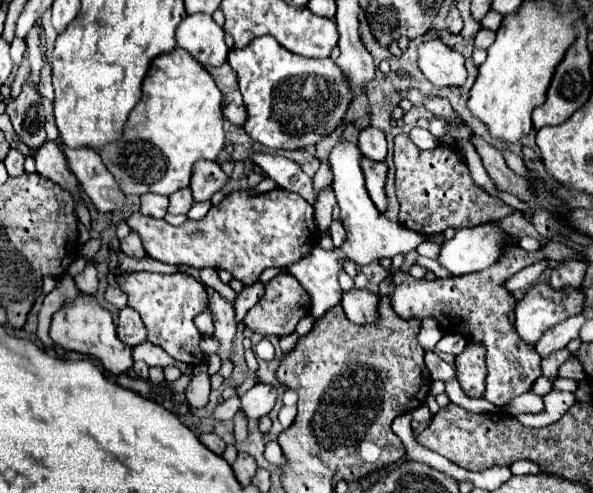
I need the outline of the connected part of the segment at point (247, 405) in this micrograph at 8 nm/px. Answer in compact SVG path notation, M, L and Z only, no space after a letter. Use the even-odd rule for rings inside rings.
M258 381L250 391L242 395L240 409L246 413L248 419L260 419L268 415L276 403L276 387Z

